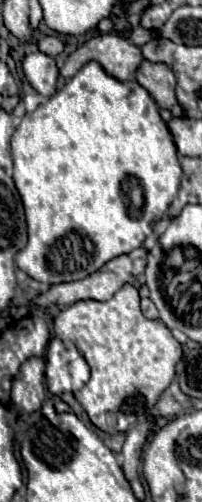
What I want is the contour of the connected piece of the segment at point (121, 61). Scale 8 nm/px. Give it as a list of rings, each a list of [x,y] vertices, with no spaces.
[[[98,33],[66,57],[60,75],[70,79],[84,63],[98,61],[106,73],[120,81],[128,81],[134,79],[136,67],[142,63],[142,59],[142,51],[126,37],[120,37],[118,33]]]

